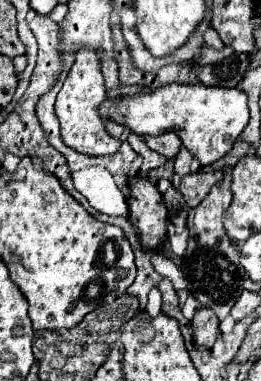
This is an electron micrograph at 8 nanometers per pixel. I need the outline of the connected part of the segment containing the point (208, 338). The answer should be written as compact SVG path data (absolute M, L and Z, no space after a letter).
M199 308L191 320L191 328L193 328L193 338L197 344L211 348L215 342L215 336L219 334L219 320L213 314L211 308Z

